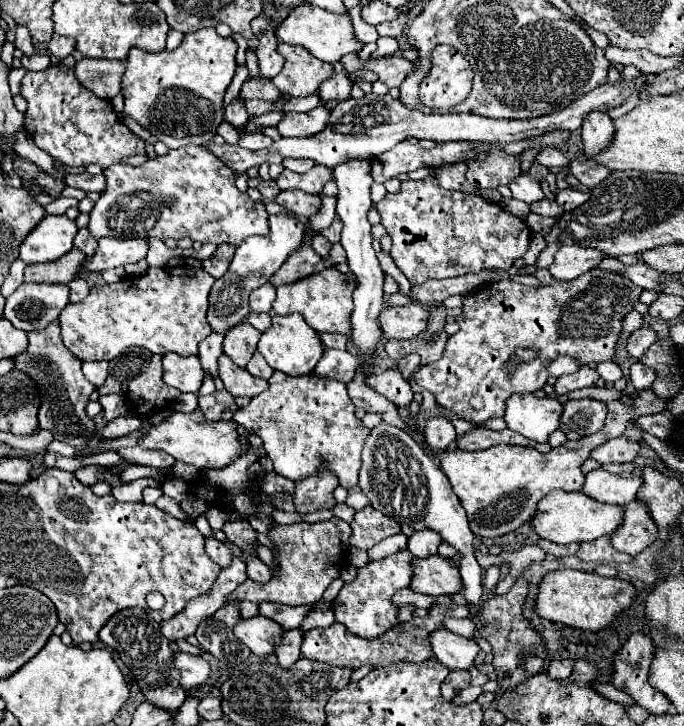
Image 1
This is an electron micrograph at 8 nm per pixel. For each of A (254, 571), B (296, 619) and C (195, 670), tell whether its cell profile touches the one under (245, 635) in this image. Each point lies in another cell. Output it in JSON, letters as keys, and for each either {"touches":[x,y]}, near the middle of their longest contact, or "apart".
{"A":"apart","B":{"touches":[273,620]},"C":"apart"}

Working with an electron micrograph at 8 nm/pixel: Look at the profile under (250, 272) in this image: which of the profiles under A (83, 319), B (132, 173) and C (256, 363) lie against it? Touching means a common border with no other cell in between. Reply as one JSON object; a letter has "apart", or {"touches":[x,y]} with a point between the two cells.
{"A":{"touches":[208,306]},"B":{"touches":[257,235]},"C":"apart"}

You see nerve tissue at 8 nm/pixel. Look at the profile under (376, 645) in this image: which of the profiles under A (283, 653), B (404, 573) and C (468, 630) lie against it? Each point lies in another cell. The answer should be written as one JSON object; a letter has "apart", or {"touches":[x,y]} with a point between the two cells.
{"A":{"touches":[301,643]},"B":{"touches":[362,636]},"C":{"touches":[452,617]}}

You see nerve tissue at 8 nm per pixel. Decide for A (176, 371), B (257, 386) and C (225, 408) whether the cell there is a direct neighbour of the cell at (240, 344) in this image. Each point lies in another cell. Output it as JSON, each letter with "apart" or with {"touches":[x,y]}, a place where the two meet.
{"A":"apart","B":{"touches":[233,361]},"C":"apart"}

